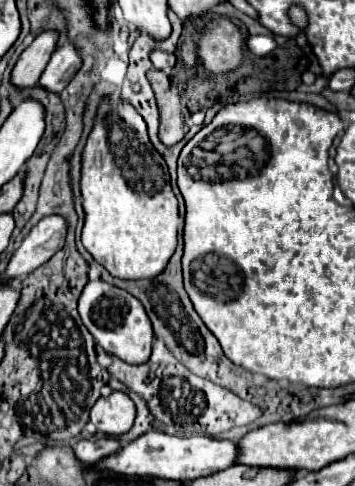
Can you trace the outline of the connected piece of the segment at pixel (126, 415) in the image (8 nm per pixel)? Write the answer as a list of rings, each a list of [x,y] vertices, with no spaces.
[[[119,391],[109,397],[101,397],[91,409],[91,423],[105,435],[121,435],[131,429],[135,421],[133,401]]]

